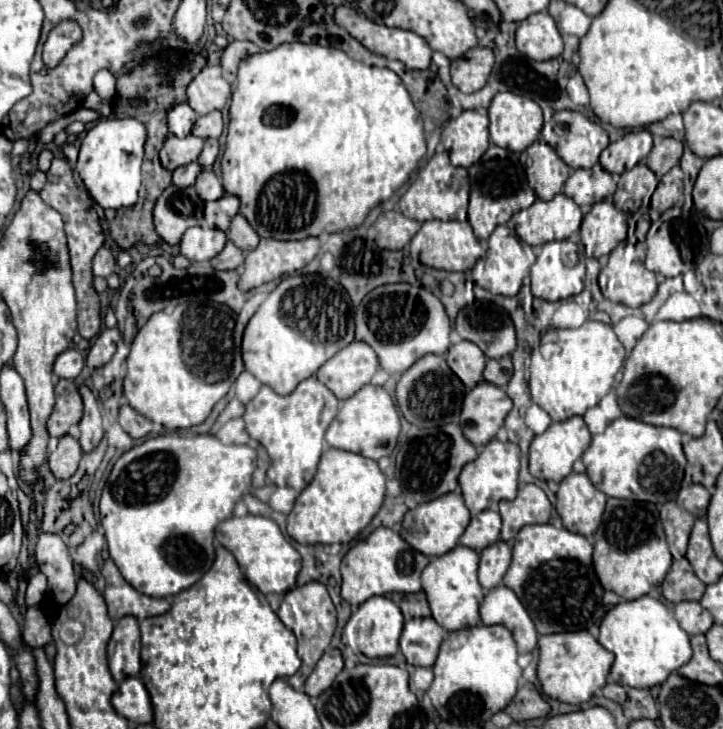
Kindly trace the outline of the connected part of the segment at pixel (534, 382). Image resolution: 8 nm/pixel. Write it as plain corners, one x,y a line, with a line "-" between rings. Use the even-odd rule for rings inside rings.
586,320
580,328
548,330
542,338
544,344
558,344
560,352
544,358
540,348
532,352
530,362
530,394
532,402
550,414
554,422
582,416
588,408
596,406
614,386
614,376
622,368
626,350
614,334
612,326

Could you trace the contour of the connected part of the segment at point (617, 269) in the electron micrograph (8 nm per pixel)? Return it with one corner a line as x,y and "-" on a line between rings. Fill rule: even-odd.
626,242
618,244
618,248
610,254
610,260
599,273
598,284
608,300
638,308
652,300
658,282
656,274
646,270
644,262
626,260
624,248

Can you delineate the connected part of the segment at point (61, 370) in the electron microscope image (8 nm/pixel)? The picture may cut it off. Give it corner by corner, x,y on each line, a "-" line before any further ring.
74,348
62,352
54,362
56,378
76,378
82,368
84,368
84,356

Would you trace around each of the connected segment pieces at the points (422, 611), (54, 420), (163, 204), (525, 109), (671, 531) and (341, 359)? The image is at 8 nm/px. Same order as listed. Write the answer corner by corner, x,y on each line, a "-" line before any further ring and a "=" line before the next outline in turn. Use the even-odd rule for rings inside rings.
422,592
418,594
408,594
404,600
402,600
402,610
408,614
408,616
430,616
430,608
426,604
426,598
=
60,380
56,384
56,404
48,418
50,436
64,436
72,424
82,418
82,398
74,380
=
168,186
154,206
156,232
164,242
178,244
188,228
202,224
202,212
204,202
194,188
=
512,92
496,94
490,108
490,140
512,152
526,150
542,130
542,110
534,100
=
666,502
660,508
660,520
662,520
666,540
668,540
674,560
684,558
686,546
688,546
688,536
690,536
690,530
692,530
696,518
690,512
682,510
676,502
=
352,342
332,356
316,374
336,398
346,400
366,386
380,368
376,352
364,342

